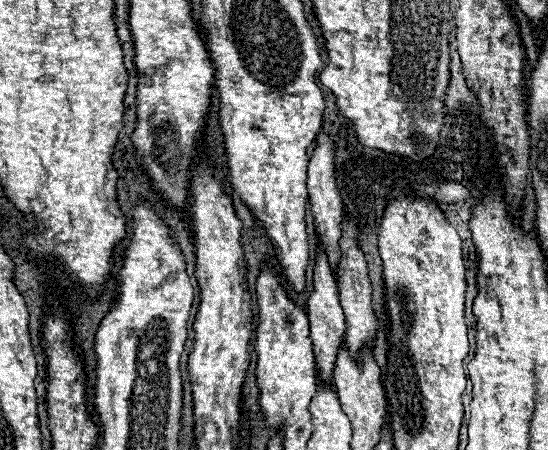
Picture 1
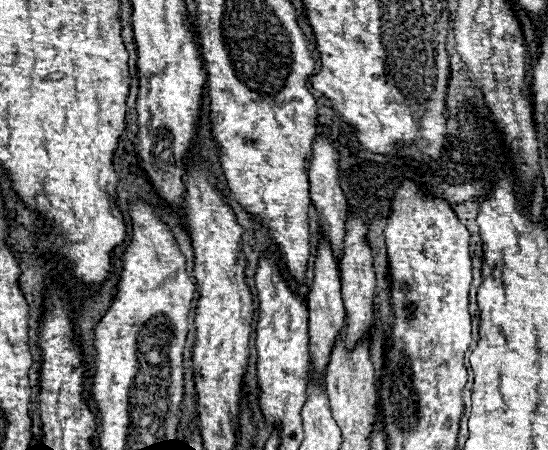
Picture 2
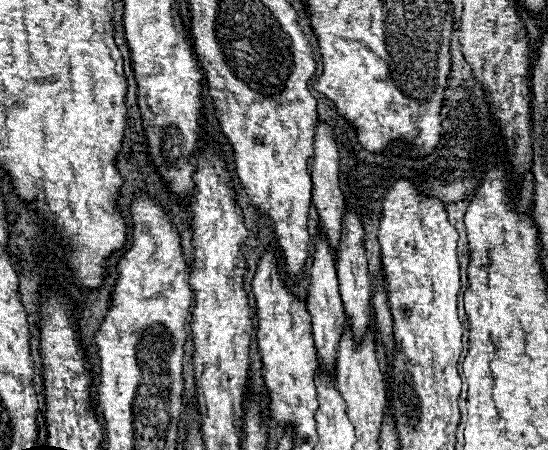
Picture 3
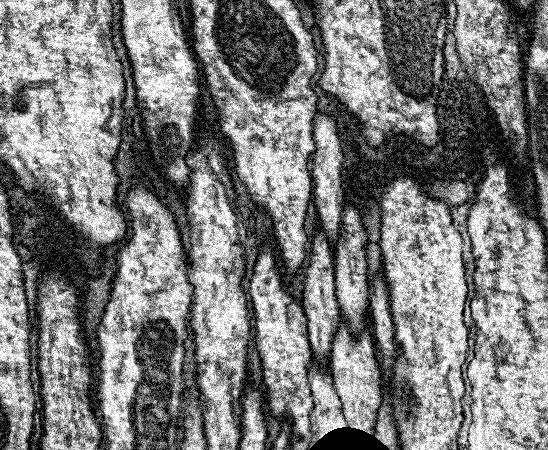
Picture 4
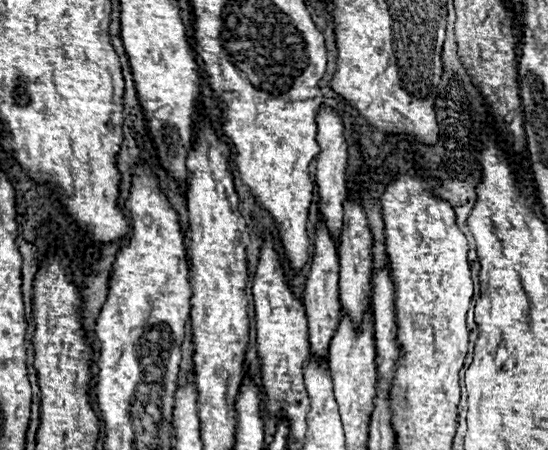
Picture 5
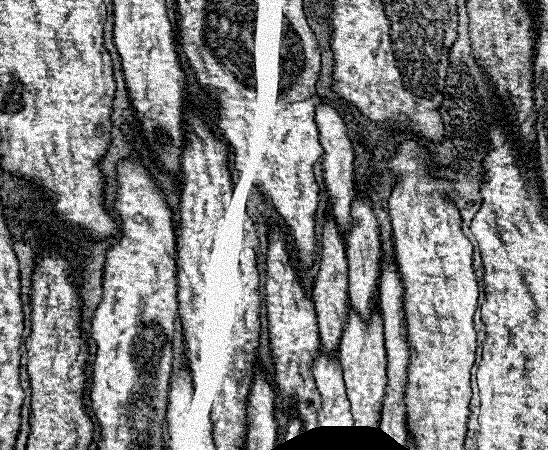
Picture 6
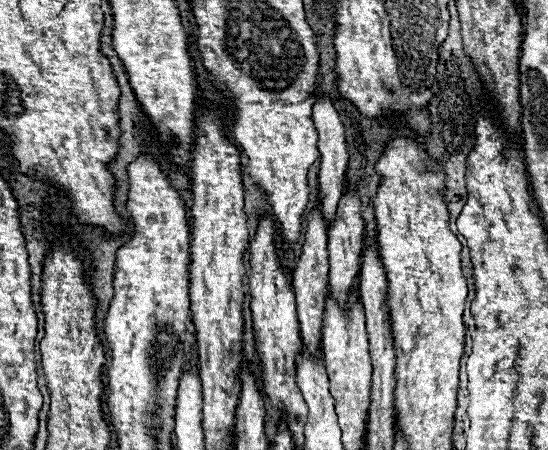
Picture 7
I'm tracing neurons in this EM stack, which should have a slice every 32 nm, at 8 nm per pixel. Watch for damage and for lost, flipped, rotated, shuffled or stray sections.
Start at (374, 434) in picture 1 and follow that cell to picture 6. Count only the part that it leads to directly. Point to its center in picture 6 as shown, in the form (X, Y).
(361, 353)

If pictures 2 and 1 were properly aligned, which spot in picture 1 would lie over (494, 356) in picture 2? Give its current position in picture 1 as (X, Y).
(491, 366)

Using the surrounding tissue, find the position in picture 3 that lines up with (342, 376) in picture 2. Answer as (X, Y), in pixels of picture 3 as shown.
(353, 377)

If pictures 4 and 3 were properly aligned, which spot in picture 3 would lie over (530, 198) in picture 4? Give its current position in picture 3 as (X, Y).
(527, 195)

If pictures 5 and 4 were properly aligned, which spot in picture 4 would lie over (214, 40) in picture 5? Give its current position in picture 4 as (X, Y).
(212, 39)

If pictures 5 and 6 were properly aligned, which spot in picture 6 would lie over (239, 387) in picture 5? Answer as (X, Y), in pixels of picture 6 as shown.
(251, 386)

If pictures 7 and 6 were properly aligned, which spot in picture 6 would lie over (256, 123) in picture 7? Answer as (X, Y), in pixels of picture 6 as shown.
(243, 119)

